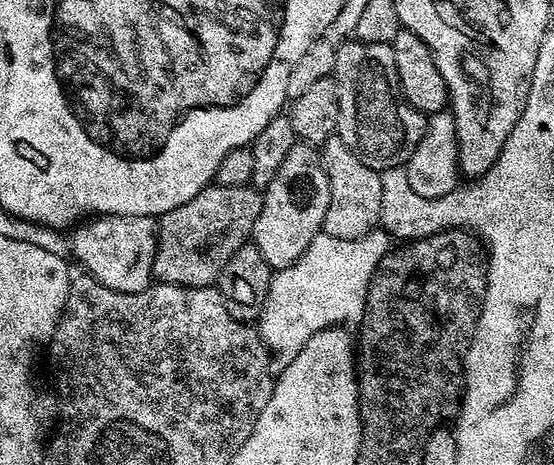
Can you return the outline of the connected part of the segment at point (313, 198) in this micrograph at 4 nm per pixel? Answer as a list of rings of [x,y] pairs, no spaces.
[[[295,143],[293,150],[285,154],[285,162],[281,162],[277,174],[273,174],[273,182],[269,182],[262,197],[261,214],[251,231],[251,240],[257,246],[257,250],[261,250],[265,262],[272,270],[288,268],[294,260],[301,258],[301,254],[307,249],[311,239],[319,235],[325,218],[325,210],[329,210],[329,178],[323,169],[320,149],[314,144]]]

